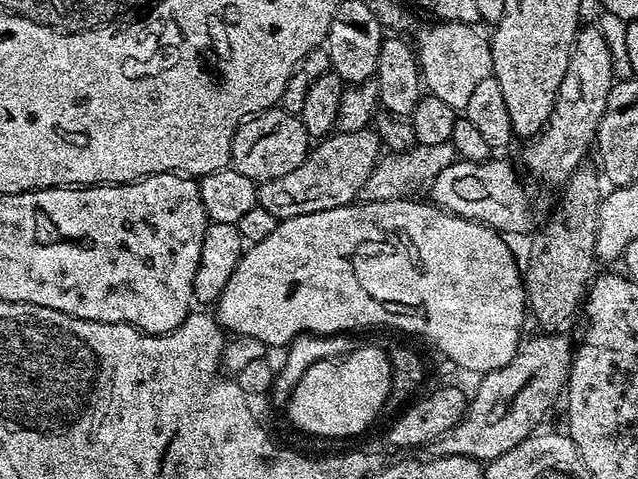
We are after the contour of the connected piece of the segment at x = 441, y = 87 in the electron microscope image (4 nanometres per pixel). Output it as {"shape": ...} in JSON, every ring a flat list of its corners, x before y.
{"shape":[[438,21,430,23,430,26,422,29,418,33,416,43,414,42,417,59,420,63,420,72,423,84,429,94,432,94,440,101,445,101,446,105,457,111,462,111,474,93,474,88,479,82,493,76,493,53,489,38,480,35,475,26,466,23,446,23]]}

